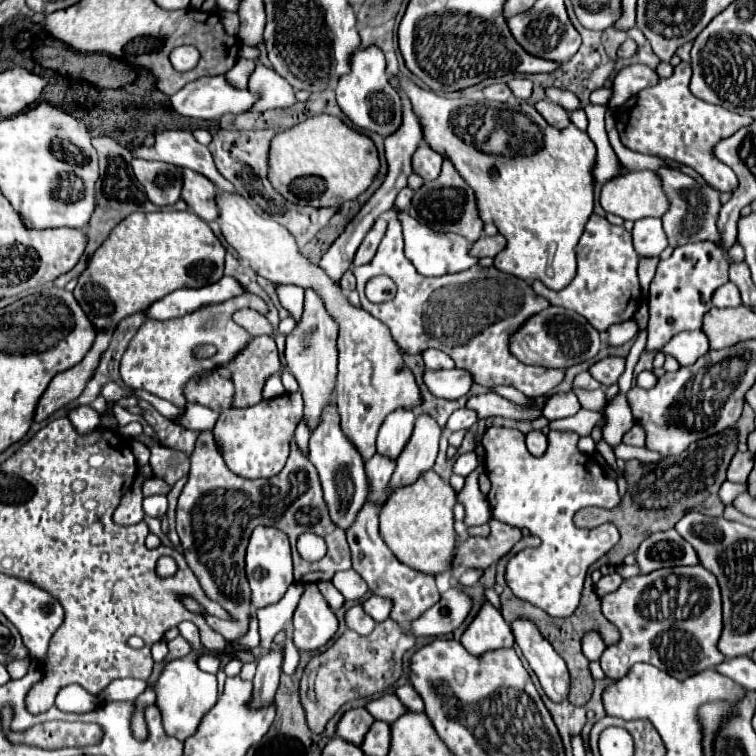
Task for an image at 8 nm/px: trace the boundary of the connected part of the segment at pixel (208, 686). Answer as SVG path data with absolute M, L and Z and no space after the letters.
M183 621L177 627L179 634L191 643L193 651L187 657L173 659L171 663L167 663L165 669L161 671L159 679L153 683L153 691L157 695L155 705L161 711L165 733L171 735L171 737L175 737L175 739L179 739L179 741L185 741L187 737L191 737L197 731L201 719L217 703L217 679L211 673L203 673L197 667L197 663L195 663L195 657L199 657L201 655L199 650L203 649L200 642L199 630L196 625L189 623L189 621Z

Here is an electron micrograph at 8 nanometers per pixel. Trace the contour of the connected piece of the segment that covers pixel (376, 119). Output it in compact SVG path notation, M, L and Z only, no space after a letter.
M377 47L361 49L353 55L353 73L345 75L345 79L337 85L337 103L351 123L381 137L393 135L403 123L401 97L389 83L389 75L385 73L385 57Z

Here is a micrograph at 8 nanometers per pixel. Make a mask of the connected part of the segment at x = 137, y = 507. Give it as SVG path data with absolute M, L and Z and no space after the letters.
M137 475L137 479L135 479L131 491L123 497L121 505L117 507L117 511L115 511L115 515L113 515L115 523L119 523L119 525L135 525L135 523L139 523L139 521L143 519L143 515L145 515L143 509L141 509L141 501L143 501L141 483L143 483L143 481L145 481L145 477Z

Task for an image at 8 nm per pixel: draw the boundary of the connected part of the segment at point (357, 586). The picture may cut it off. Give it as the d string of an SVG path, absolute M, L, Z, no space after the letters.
M349 569L349 571L337 571L333 575L331 583L343 593L343 597L347 601L357 601L357 599L361 599L367 593L365 581L353 569Z

